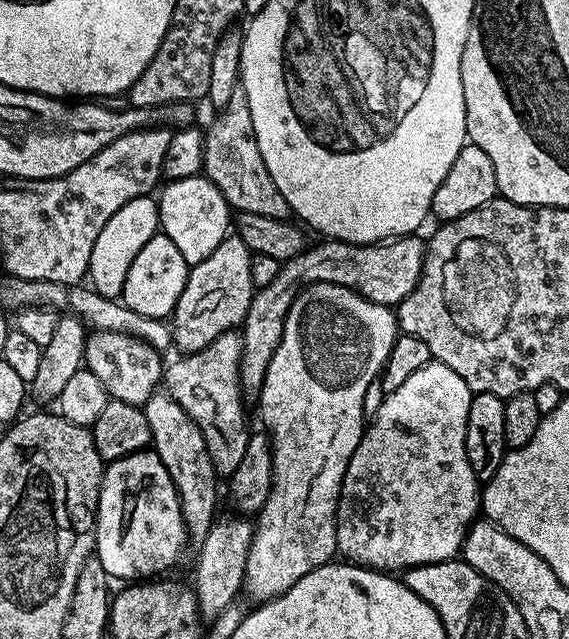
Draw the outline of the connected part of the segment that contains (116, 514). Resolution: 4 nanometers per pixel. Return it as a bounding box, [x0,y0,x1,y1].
[94,450,186,582]

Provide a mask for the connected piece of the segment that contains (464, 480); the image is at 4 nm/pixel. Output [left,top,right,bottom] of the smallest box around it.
[336,362,482,570]

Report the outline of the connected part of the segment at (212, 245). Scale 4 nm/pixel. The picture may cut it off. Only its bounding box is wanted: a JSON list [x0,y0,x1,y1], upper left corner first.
[158,174,232,266]

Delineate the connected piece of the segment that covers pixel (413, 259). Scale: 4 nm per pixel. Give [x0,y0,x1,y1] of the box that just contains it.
[240,235,426,386]

